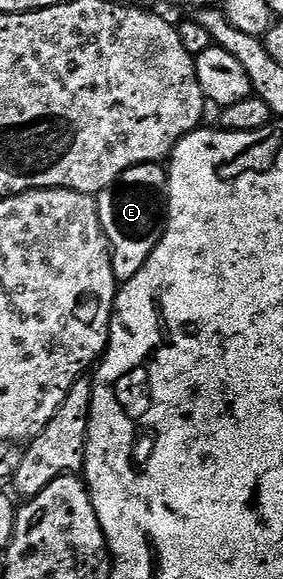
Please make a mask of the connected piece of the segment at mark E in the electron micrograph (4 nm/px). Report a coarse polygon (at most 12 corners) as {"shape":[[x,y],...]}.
{"shape":[[134,165],[97,194],[114,278],[166,230],[167,170]]}

